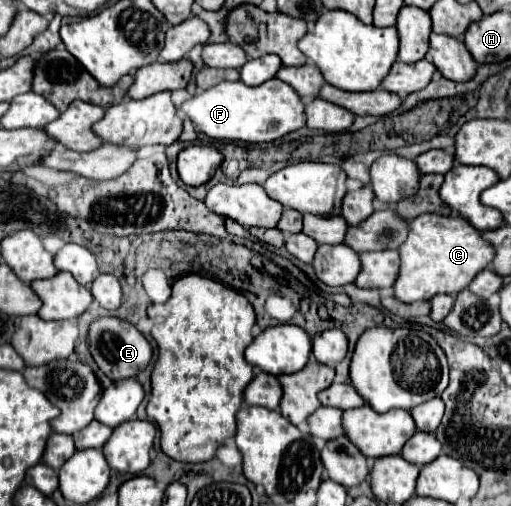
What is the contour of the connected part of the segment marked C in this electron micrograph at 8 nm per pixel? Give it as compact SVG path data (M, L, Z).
M427 213L409 221L409 235L399 245L401 267L393 285L393 295L403 303L429 301L437 293L459 293L469 281L493 259L493 251L485 245L481 233L459 215Z

